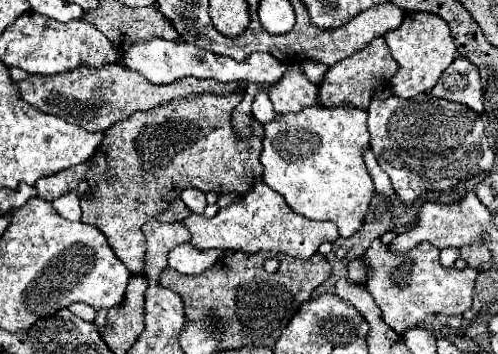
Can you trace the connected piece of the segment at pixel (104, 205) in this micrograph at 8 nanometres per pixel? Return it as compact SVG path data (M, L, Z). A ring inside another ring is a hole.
M230 94L230 96L196 96L188 100L176 100L168 106L160 106L148 112L136 112L132 118L126 118L118 122L116 126L108 128L104 132L104 138L100 142L100 150L92 156L90 162L76 164L68 170L62 170L54 176L40 178L34 186L38 190L38 196L52 202L60 198L66 192L74 192L78 188L80 180L88 182L88 194L78 194L82 204L82 222L92 224L98 230L104 232L108 238L110 248L114 254L132 270L132 274L144 272L144 254L146 254L146 236L142 232L142 226L150 220L154 220L158 214L162 214L174 198L182 194L186 188L198 188L204 194L244 194L254 182L254 178L262 178L262 166L260 166L260 152L262 152L262 124L252 120L254 136L248 140L240 140L234 134L234 128L230 126L230 114L234 106L242 100L242 94Z

